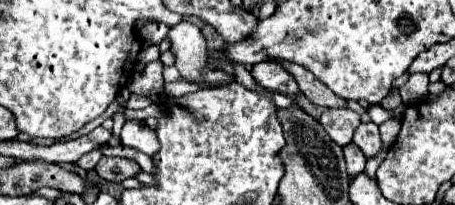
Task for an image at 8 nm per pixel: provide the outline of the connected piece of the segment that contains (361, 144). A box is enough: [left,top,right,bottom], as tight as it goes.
[354,122,380,158]

